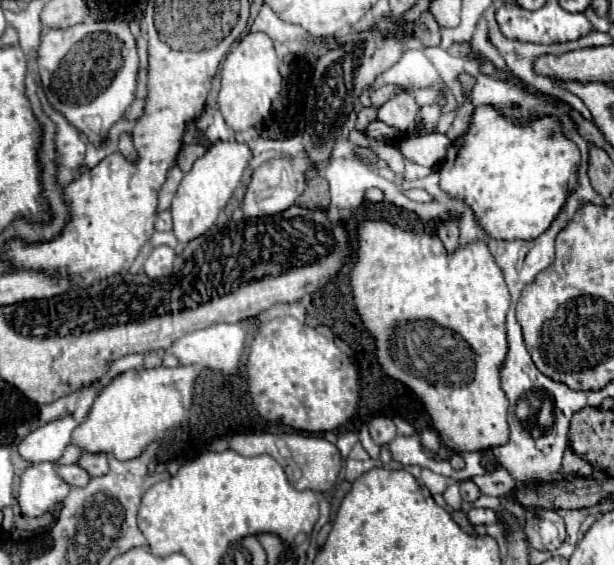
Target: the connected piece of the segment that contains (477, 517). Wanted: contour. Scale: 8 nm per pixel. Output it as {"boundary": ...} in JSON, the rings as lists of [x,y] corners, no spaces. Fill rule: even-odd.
{"boundary":[[[470,509],[468,511],[468,519],[472,525],[492,525],[492,523],[498,523],[496,519],[496,513],[492,509]]]}

